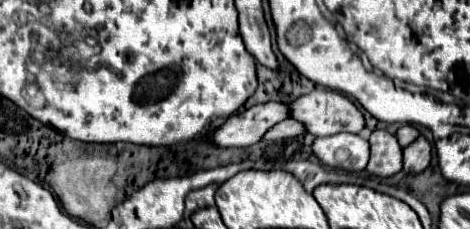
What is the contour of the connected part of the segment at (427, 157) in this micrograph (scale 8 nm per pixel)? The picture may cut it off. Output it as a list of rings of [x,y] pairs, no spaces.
[[[419,135],[409,147],[403,147],[403,171],[405,173],[421,173],[427,169],[431,161],[431,145]]]

